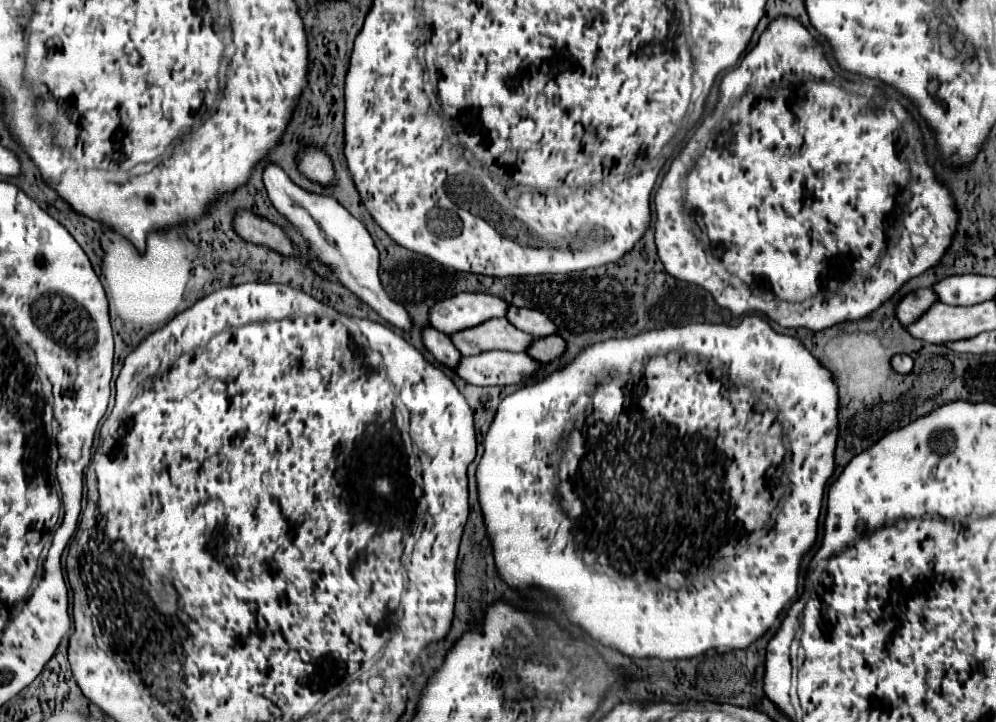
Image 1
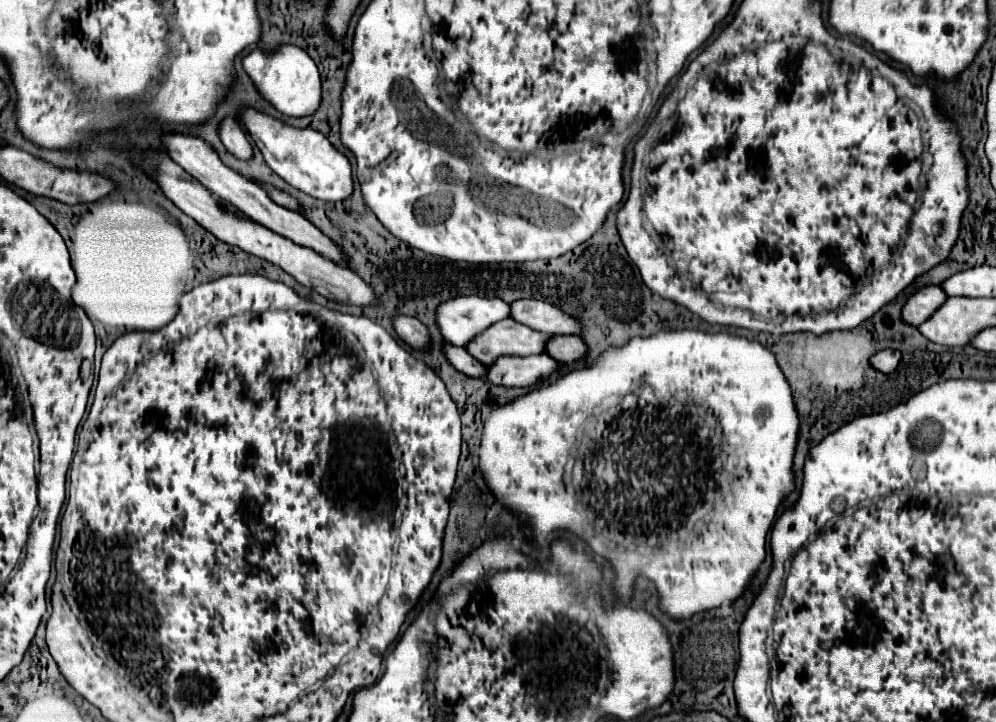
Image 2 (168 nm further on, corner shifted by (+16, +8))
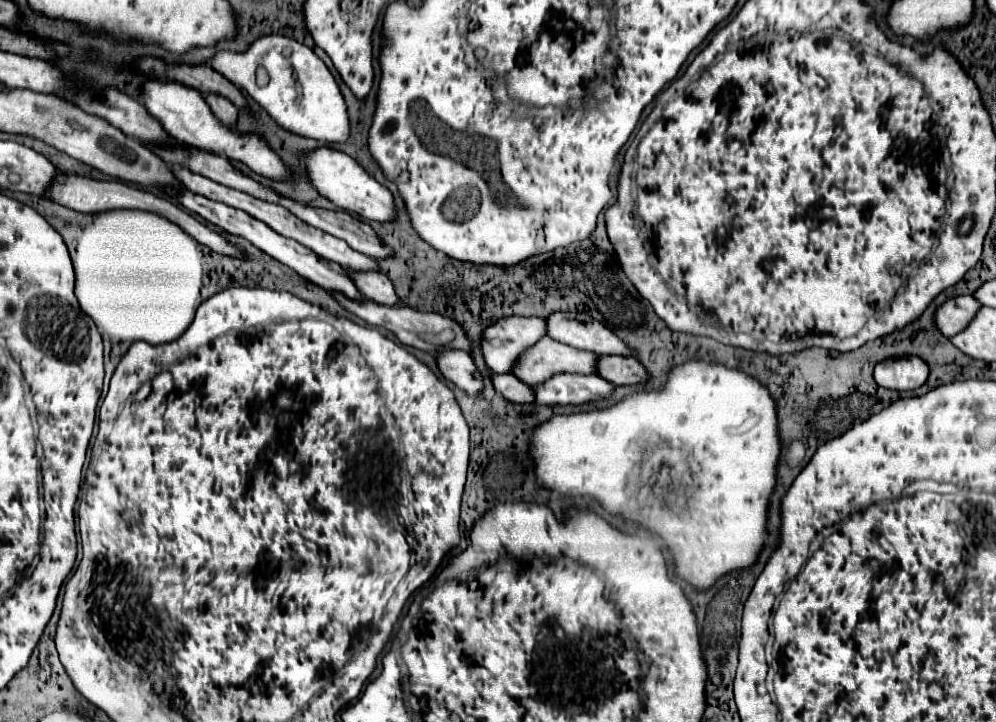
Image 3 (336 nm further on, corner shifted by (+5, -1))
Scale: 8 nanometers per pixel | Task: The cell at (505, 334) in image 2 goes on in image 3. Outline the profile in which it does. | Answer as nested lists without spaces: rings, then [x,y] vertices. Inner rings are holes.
[[[543,336],[519,356],[515,366],[511,368],[511,374],[531,386],[545,382],[547,378],[551,378],[551,374],[559,372],[595,374],[595,362],[595,354],[571,348],[567,344]]]

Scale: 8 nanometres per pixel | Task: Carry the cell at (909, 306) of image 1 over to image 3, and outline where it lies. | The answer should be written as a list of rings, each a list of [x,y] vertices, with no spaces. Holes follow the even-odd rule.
[[[973,296],[949,298],[935,310],[935,326],[943,336],[951,338],[959,330],[963,330],[967,322],[971,322],[971,318],[975,316],[975,310],[979,310],[979,304],[975,302]]]

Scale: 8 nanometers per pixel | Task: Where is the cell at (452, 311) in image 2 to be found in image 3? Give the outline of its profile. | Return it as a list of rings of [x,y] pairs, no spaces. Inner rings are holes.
[[[505,316],[485,328],[481,354],[489,370],[505,374],[519,354],[545,336],[545,320],[537,316]]]

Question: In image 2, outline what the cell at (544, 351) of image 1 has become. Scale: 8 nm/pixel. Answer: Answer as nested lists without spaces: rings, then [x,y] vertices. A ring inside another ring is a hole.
[[[556,335],[556,337],[550,337],[546,353],[552,359],[560,361],[560,363],[576,363],[576,361],[586,359],[588,345],[578,335],[576,337],[572,337],[572,335]]]

